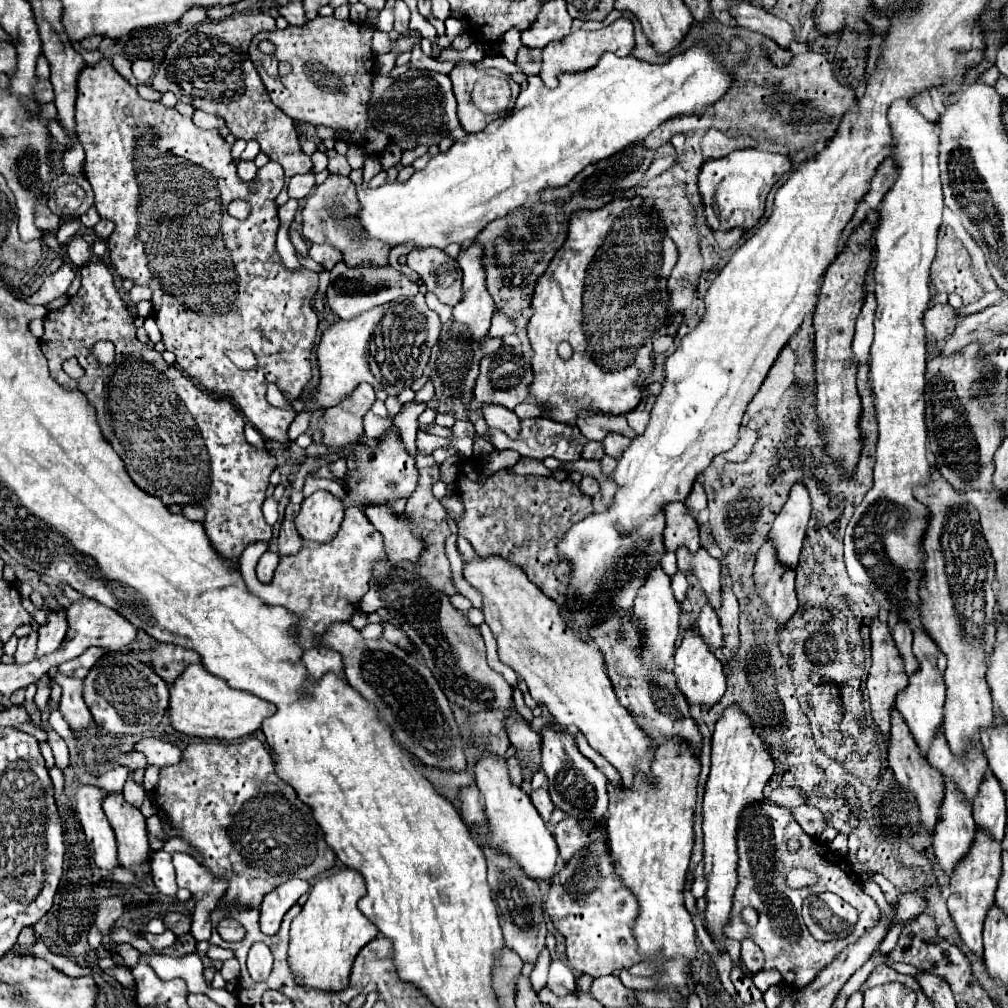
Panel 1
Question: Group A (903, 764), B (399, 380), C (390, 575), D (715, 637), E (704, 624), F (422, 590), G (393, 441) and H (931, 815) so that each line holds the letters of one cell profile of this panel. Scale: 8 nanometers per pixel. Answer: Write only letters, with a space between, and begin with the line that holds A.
A H
B
C F
D E
G

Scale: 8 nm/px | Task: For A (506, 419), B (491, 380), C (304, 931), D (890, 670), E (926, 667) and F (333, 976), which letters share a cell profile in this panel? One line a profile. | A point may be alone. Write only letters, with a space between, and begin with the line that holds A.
A
B
C F
D
E

